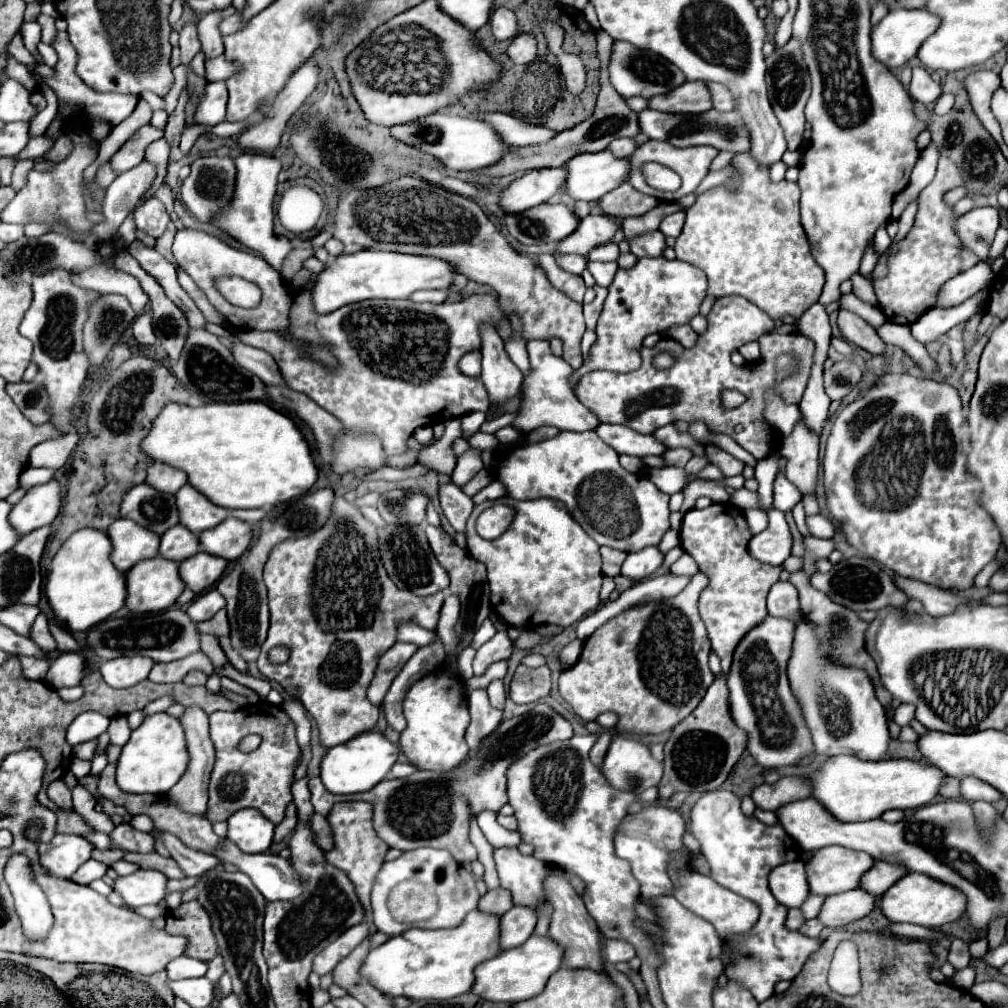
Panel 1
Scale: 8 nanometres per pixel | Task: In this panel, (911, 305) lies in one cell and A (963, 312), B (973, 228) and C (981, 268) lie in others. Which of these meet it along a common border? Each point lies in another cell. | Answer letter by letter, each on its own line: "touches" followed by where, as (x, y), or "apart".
A: touches (922, 314)
B: touches (959, 241)
C: touches (950, 279)

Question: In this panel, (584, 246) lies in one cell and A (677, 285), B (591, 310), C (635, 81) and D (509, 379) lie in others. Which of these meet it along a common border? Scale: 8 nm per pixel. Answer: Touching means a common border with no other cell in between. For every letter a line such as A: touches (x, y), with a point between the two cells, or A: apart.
A: apart
B: apart
C: apart
D: apart

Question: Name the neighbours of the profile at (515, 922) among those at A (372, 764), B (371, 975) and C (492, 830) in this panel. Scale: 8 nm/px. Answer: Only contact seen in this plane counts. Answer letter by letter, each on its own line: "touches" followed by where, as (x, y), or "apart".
A: apart
B: touches (498, 934)
C: apart

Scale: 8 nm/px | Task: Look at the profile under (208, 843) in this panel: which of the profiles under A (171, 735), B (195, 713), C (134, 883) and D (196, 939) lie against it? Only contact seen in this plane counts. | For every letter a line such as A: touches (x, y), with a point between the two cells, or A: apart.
A: touches (132, 792)
B: touches (181, 809)
C: apart
D: apart

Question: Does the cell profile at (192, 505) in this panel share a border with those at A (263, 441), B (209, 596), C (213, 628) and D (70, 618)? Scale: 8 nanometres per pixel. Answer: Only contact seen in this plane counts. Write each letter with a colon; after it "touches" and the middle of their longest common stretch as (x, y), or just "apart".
A: touches (208, 498)
B: apart
C: apart
D: apart

